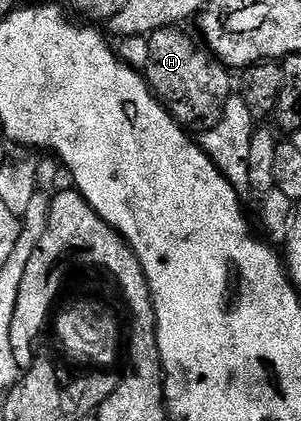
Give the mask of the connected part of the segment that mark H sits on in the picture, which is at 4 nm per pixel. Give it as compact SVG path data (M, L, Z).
M177 26L165 27L148 35L147 68L143 74L150 89L164 100L176 122L192 133L202 134L222 119L226 100L233 94L232 73L206 47L181 30L184 29Z

